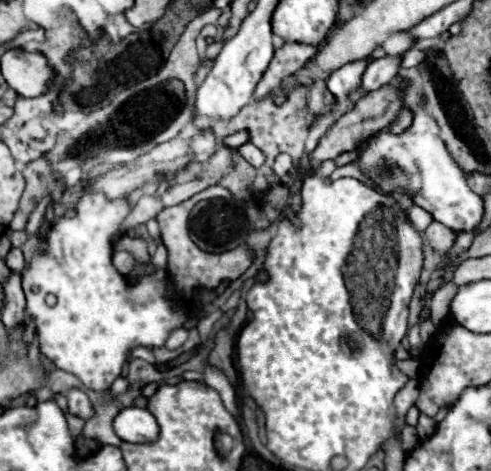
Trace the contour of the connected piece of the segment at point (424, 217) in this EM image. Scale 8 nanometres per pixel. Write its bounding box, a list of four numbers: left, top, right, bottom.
[408,207,432,231]

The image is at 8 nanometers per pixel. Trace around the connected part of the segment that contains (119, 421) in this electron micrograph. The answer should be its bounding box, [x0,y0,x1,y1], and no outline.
[114,407,158,443]

